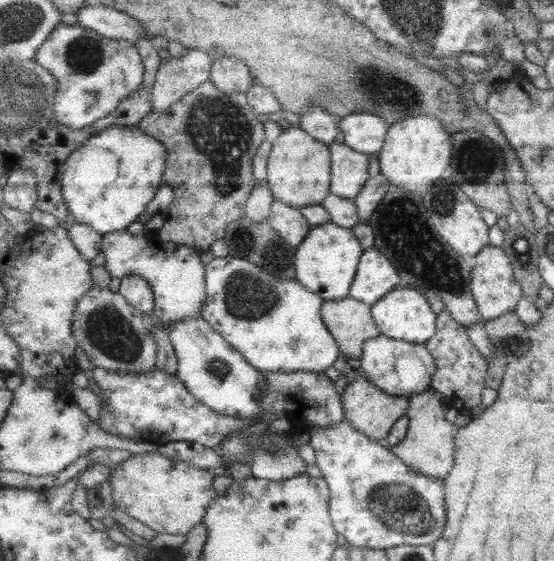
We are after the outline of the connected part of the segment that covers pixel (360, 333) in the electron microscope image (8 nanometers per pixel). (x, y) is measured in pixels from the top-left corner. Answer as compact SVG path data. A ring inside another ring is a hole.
M351 296L325 301L322 316L342 353L357 359L362 358L366 341L382 334L374 320L372 305Z

